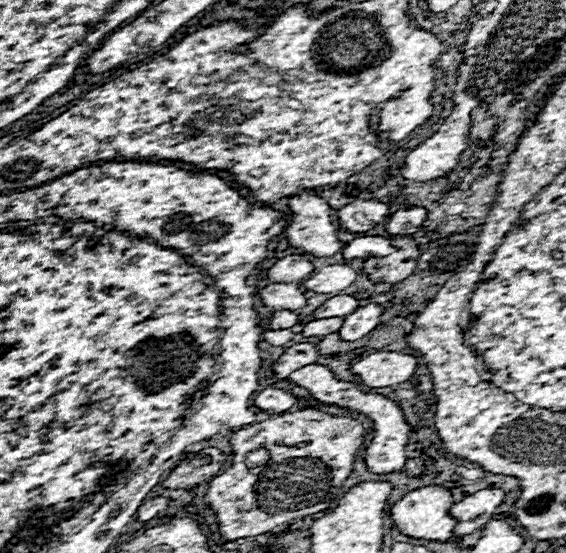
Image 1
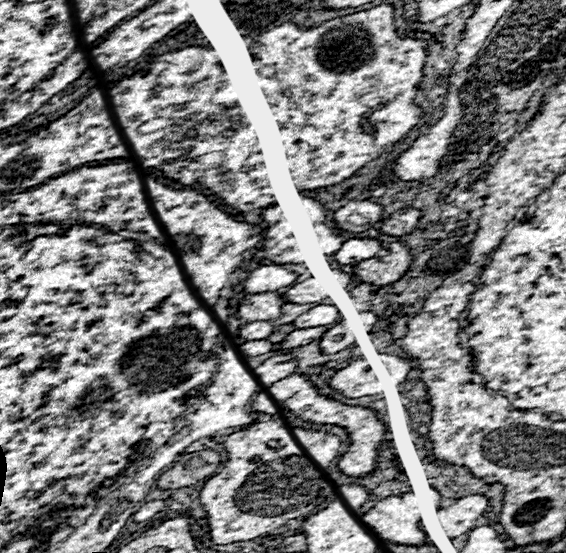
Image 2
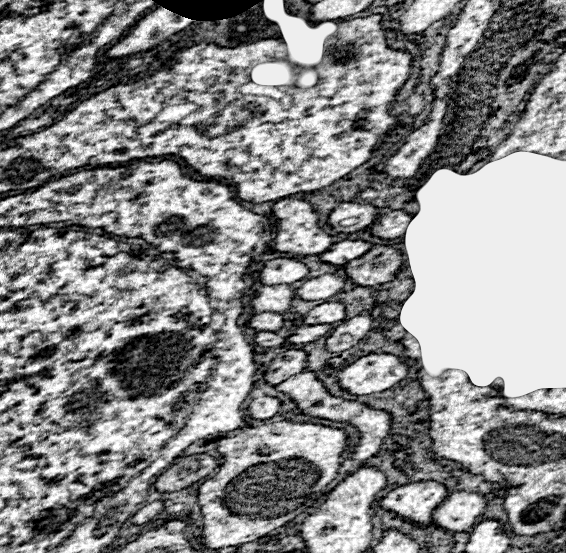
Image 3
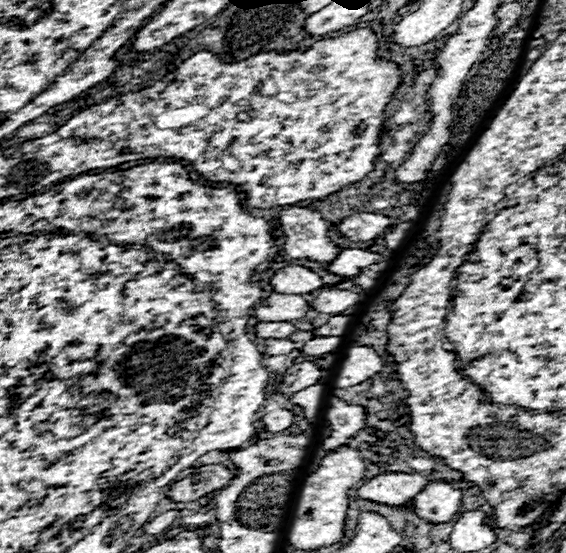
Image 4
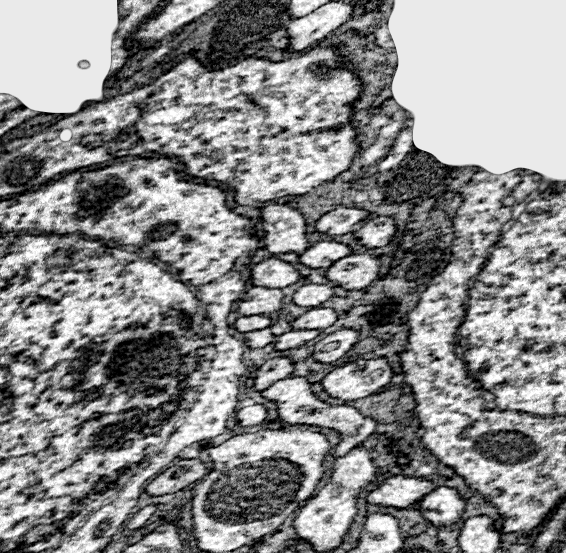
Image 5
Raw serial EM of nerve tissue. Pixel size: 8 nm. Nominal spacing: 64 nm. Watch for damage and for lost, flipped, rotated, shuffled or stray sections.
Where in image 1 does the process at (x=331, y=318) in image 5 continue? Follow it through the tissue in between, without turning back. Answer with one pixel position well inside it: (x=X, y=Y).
(x=342, y=305)

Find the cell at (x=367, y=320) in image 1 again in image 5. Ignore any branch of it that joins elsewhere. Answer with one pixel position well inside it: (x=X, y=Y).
(x=333, y=348)

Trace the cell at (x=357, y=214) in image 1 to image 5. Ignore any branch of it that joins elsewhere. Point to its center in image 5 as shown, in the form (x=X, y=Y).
(x=342, y=221)

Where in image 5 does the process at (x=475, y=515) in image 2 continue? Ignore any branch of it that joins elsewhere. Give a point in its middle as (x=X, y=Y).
(x=445, y=507)

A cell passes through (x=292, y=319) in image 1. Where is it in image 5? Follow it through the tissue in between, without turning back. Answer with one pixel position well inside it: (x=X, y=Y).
(x=245, y=324)

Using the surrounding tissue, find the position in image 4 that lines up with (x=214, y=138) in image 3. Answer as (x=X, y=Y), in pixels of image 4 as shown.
(x=222, y=142)

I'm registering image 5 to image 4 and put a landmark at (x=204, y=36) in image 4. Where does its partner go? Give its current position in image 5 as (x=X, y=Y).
(x=199, y=34)

